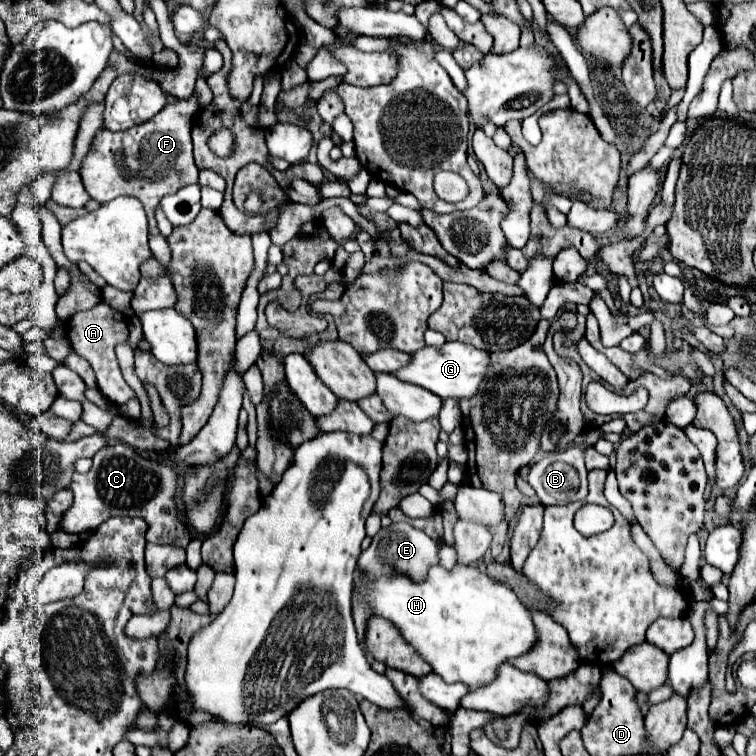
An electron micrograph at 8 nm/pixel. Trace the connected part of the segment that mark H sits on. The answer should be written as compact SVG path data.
M456 564L452 570L432 566L420 584L404 574L380 576L374 582L356 568L354 580L364 580L360 602L398 626L402 636L446 682L462 682L470 688L486 686L504 662L526 654L538 642L530 610L506 584L492 580L476 566Z

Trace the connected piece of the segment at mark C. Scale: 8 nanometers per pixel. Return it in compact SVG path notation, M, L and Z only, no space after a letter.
M122 442L108 444L106 448L98 450L98 454L94 456L94 466L86 474L74 472L70 484L70 490L74 492L74 504L64 514L62 530L80 534L86 530L96 530L110 516L140 516L150 526L148 542L186 548L186 544L190 542L190 532L178 518L176 482L178 474L170 464L150 460Z

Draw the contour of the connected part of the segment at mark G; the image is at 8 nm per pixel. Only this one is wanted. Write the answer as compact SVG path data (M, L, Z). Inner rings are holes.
M446 342L440 350L432 348L432 346L424 346L422 350L412 354L412 362L404 368L400 368L398 372L394 372L394 376L398 376L404 382L412 382L418 384L426 390L430 390L432 394L440 396L442 400L446 398L468 398L474 396L474 392L478 392L482 376L486 376L490 368L490 358L486 350L478 350L470 344L462 344L462 342Z

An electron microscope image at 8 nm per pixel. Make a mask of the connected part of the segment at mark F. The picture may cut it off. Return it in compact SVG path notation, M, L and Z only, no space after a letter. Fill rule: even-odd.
M192 92L190 98L180 98L174 104L166 104L154 118L134 126L124 132L100 130L94 136L94 152L90 150L82 160L80 176L84 180L86 192L106 204L116 196L134 196L144 204L148 224L150 224L150 248L154 258L166 268L170 262L170 248L166 238L156 226L156 206L166 194L174 194L188 184L198 184L198 168L192 156L190 130L194 116L198 114L198 94Z

